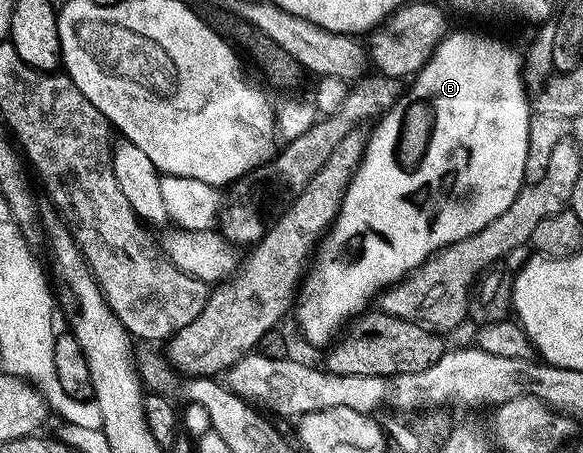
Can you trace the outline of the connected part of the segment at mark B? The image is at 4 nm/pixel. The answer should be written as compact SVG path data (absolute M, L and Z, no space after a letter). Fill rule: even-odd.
M448 32L442 43L433 51L431 60L414 74L413 80L406 86L399 101L374 122L375 130L370 130L366 150L346 187L346 195L342 197L338 215L325 235L327 259L321 260L319 270L311 275L309 273L302 282L297 299L298 317L296 316L300 334L315 347L330 344L336 338L336 329L339 327L341 329L351 318L364 310L367 301L373 295L375 297L380 291L398 283L426 262L432 254L481 231L487 223L501 215L513 203L525 184L527 177L525 159L529 151L532 116L533 110L525 84L525 61L521 53L518 53L513 46L506 45L495 37L486 37L483 33Z

